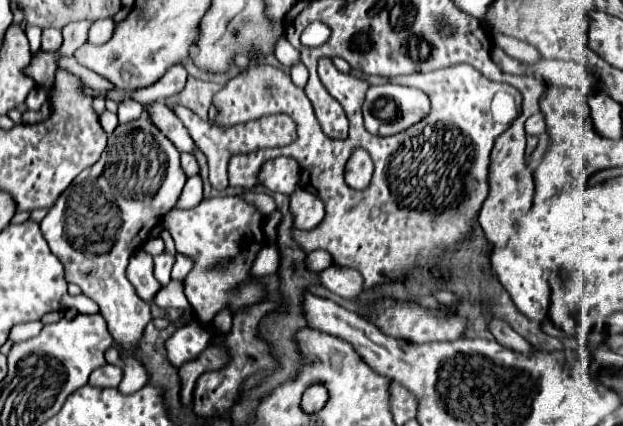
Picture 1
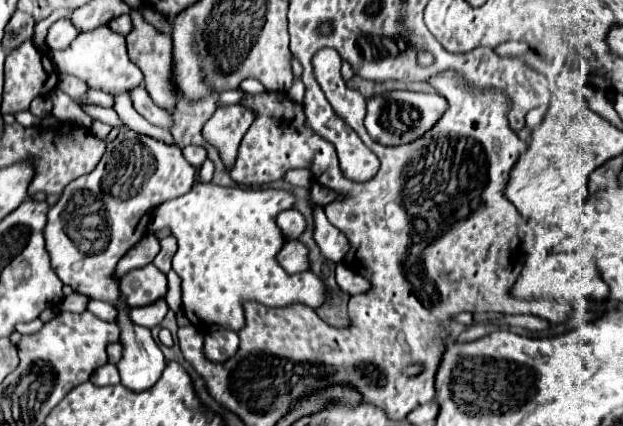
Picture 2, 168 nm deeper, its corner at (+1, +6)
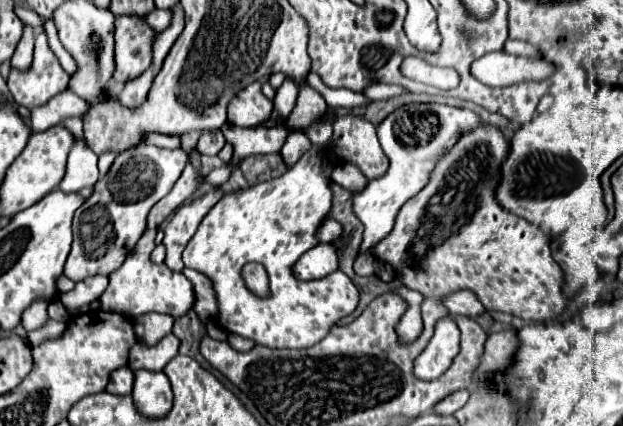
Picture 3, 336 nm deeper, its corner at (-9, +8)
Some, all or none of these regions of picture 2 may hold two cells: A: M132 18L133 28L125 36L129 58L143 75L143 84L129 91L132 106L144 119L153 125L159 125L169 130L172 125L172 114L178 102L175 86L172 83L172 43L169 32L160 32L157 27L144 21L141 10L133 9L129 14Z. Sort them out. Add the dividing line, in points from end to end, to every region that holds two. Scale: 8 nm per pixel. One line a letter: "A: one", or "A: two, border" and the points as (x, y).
A: two, border (143, 83), (147, 94), (159, 106), (170, 112)

